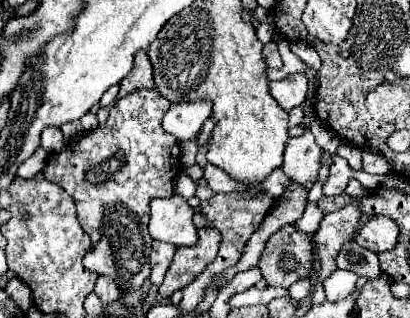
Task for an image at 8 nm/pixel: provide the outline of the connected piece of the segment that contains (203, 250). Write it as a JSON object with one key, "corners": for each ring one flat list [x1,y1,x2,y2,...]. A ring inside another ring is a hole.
{"corners":[[200,227,198,229,198,243,192,247,178,247,174,261,164,277,164,283,160,285,160,295,170,297,176,289,186,287,198,273,206,269,208,263,216,259,220,243,218,229]]}

